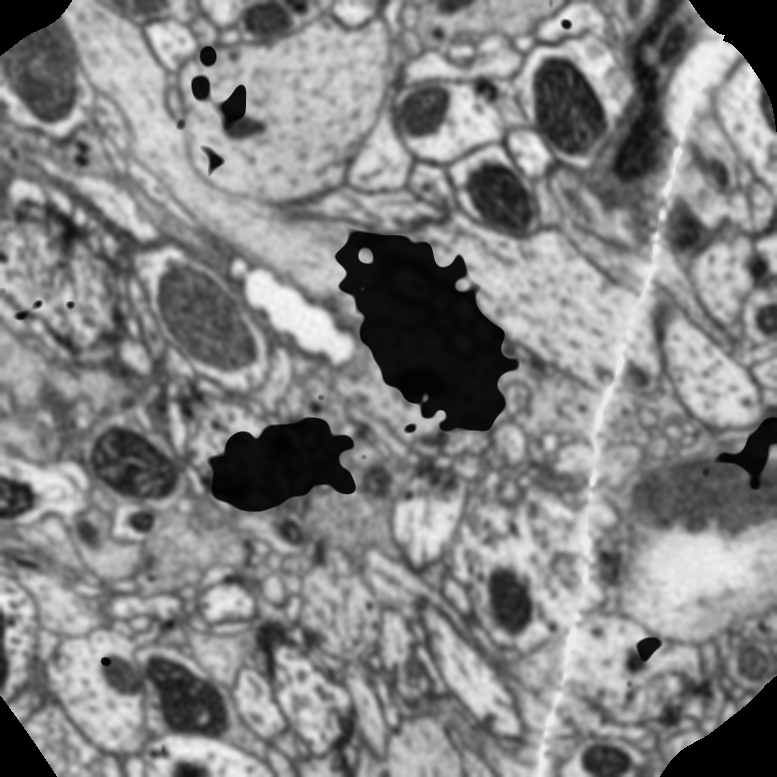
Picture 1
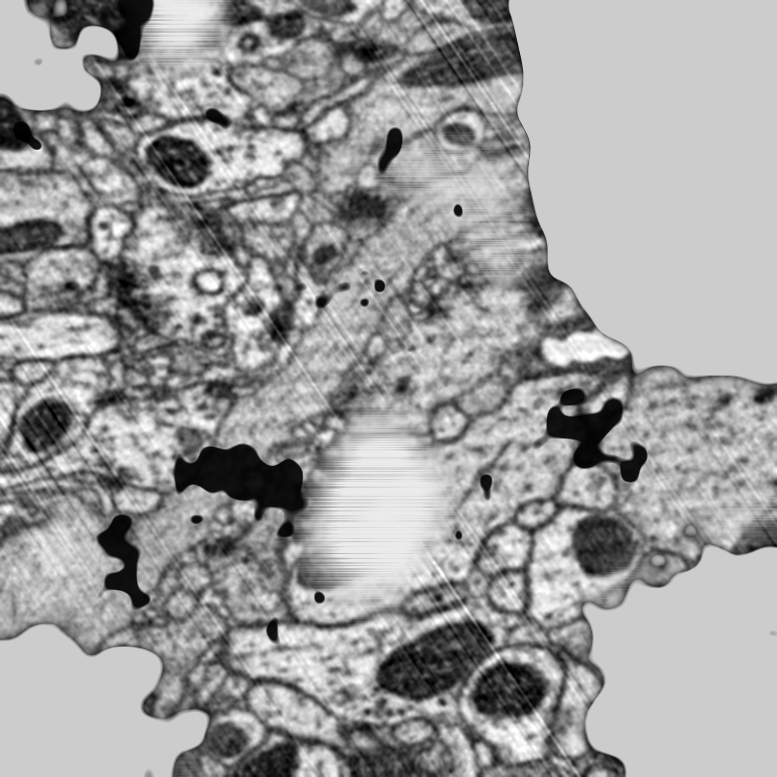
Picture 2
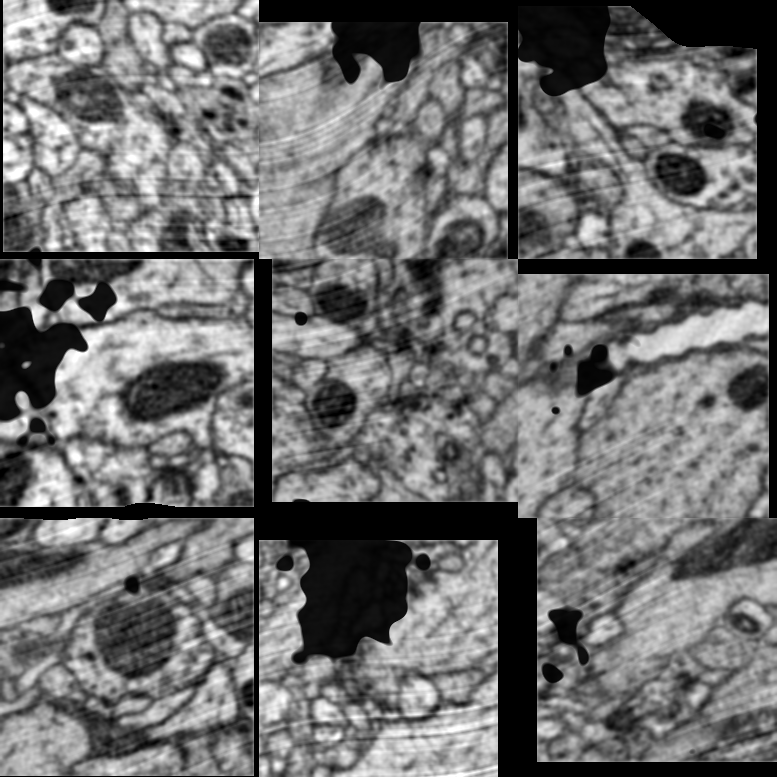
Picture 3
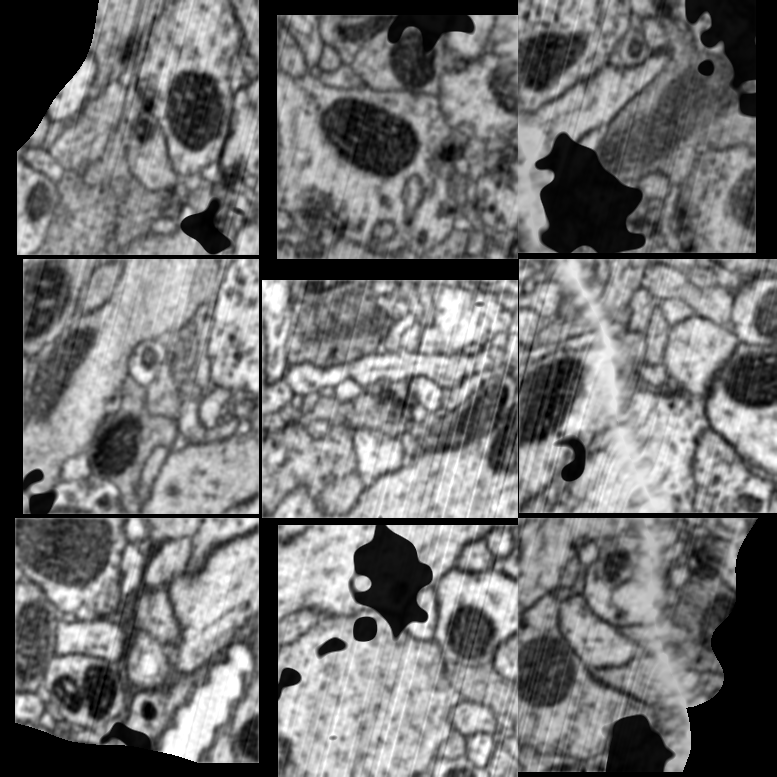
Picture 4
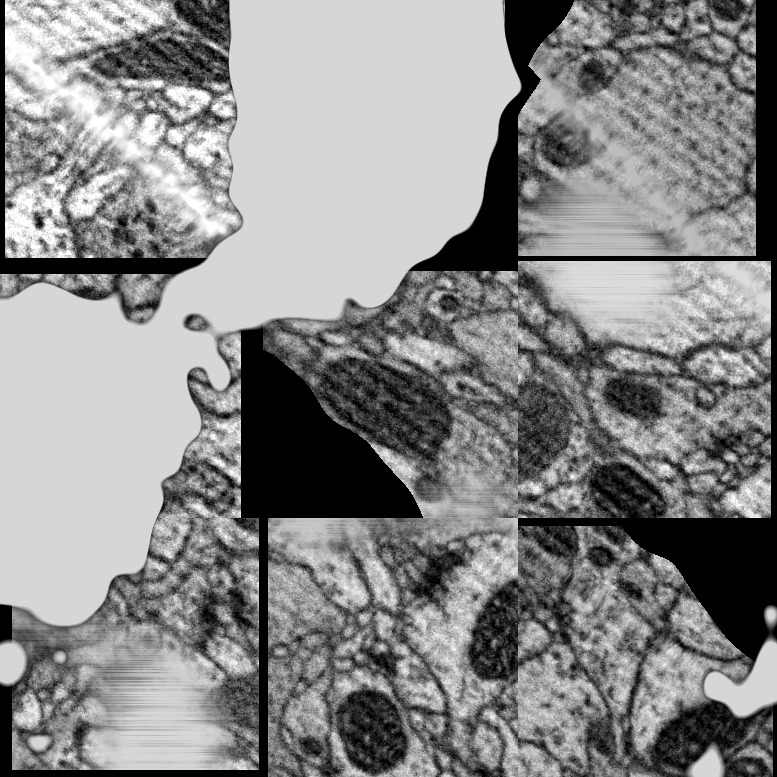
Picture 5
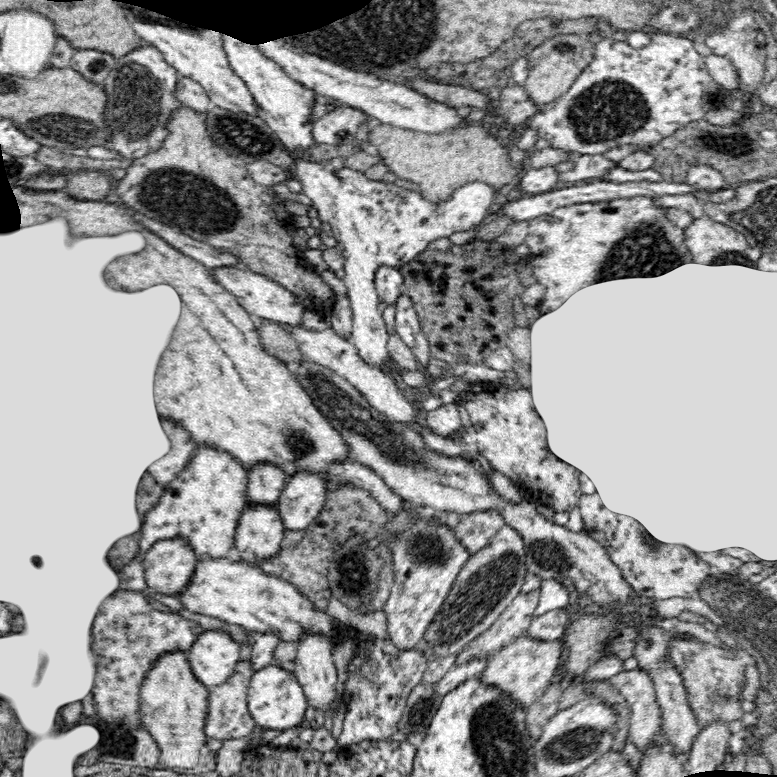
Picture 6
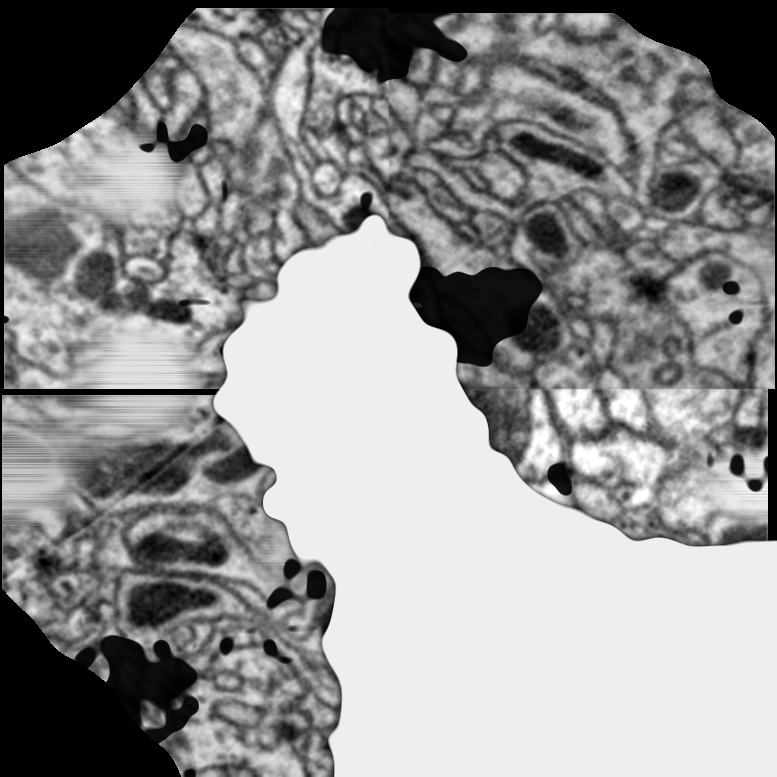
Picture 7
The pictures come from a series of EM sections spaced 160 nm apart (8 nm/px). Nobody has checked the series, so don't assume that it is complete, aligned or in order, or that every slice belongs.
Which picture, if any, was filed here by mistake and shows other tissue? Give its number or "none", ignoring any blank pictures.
7

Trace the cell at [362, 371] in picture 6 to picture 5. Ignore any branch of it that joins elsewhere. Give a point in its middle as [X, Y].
[643, 413]

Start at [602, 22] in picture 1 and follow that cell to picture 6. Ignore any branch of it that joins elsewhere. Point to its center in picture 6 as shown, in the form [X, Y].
[214, 657]

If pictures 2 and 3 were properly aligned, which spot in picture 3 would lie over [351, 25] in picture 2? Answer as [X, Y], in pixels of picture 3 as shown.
[615, 529]

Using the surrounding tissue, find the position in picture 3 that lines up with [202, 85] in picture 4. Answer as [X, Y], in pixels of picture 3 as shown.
[677, 119]

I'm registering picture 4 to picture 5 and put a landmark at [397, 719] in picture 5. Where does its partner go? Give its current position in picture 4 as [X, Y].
[227, 102]

